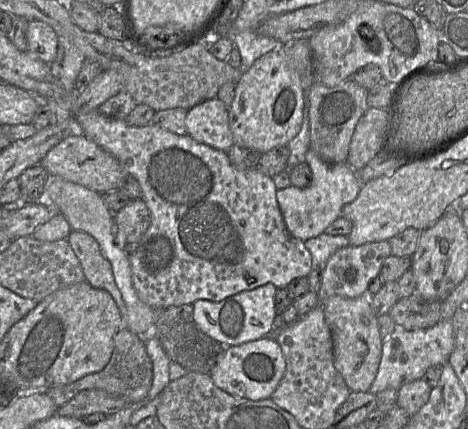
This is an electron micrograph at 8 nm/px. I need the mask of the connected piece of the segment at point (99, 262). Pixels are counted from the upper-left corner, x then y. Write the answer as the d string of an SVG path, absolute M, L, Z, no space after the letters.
M72 230L66 240L81 263L86 281L94 288L106 290L113 297L124 325L126 305L117 288L111 263L104 256L99 243L91 235L78 230Z

